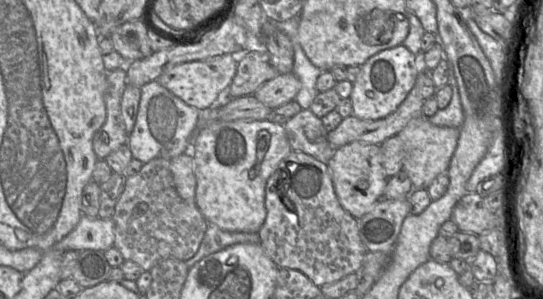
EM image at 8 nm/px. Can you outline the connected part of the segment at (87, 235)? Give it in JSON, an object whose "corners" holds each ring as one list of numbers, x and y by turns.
{"corners":[[83,215,77,226,53,248,66,251,106,251,114,245,115,223,112,218,91,218]]}

